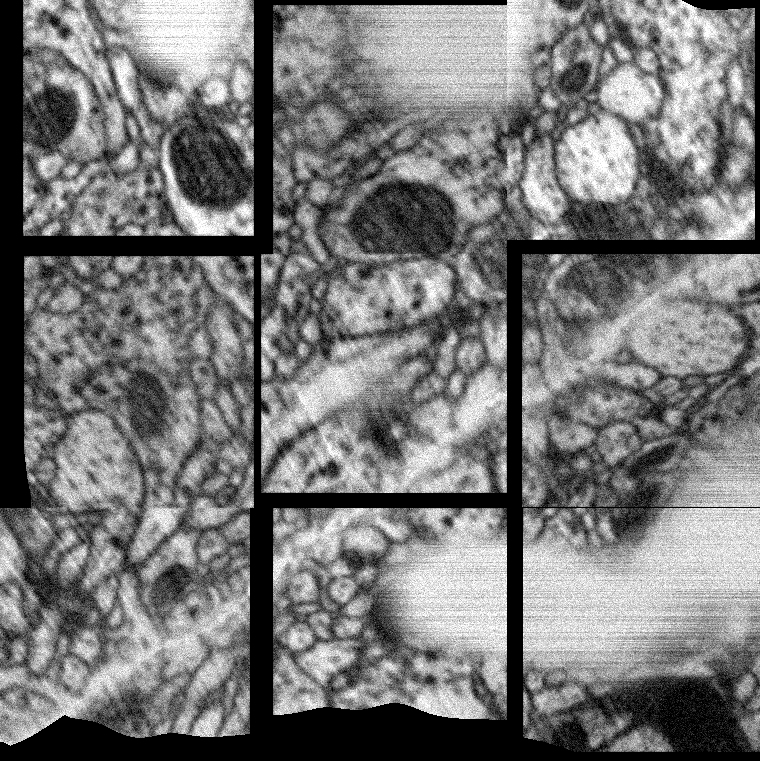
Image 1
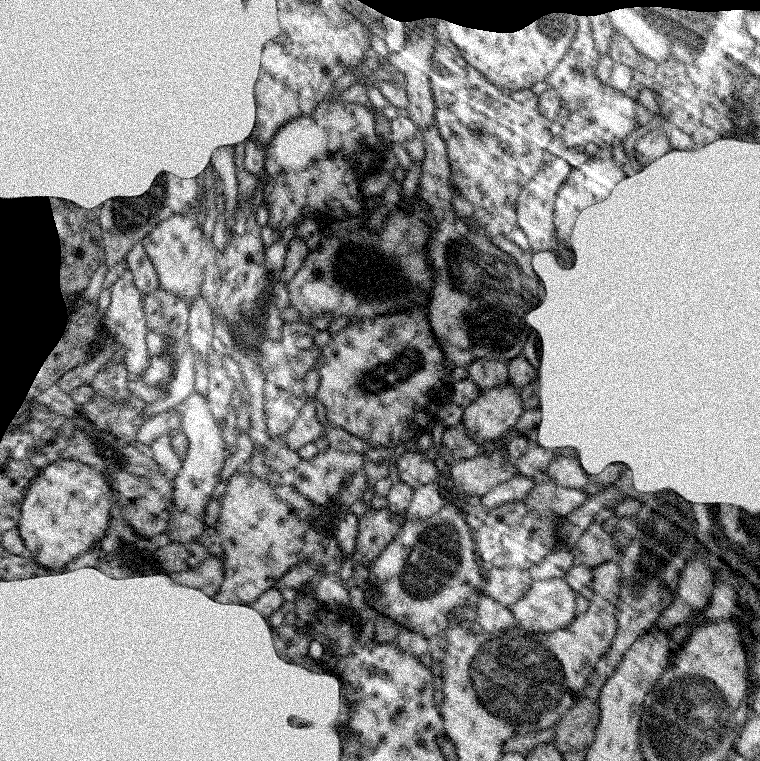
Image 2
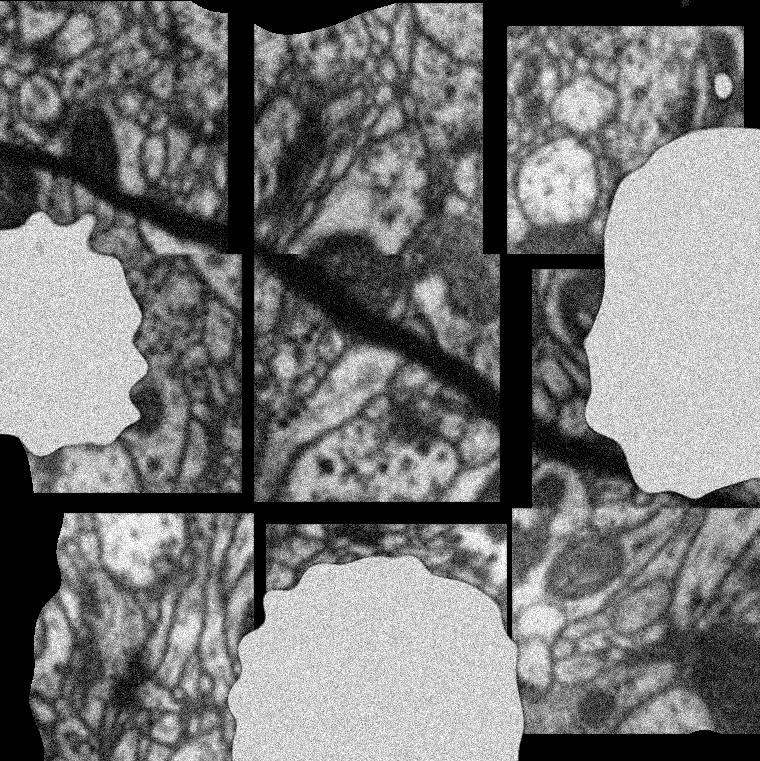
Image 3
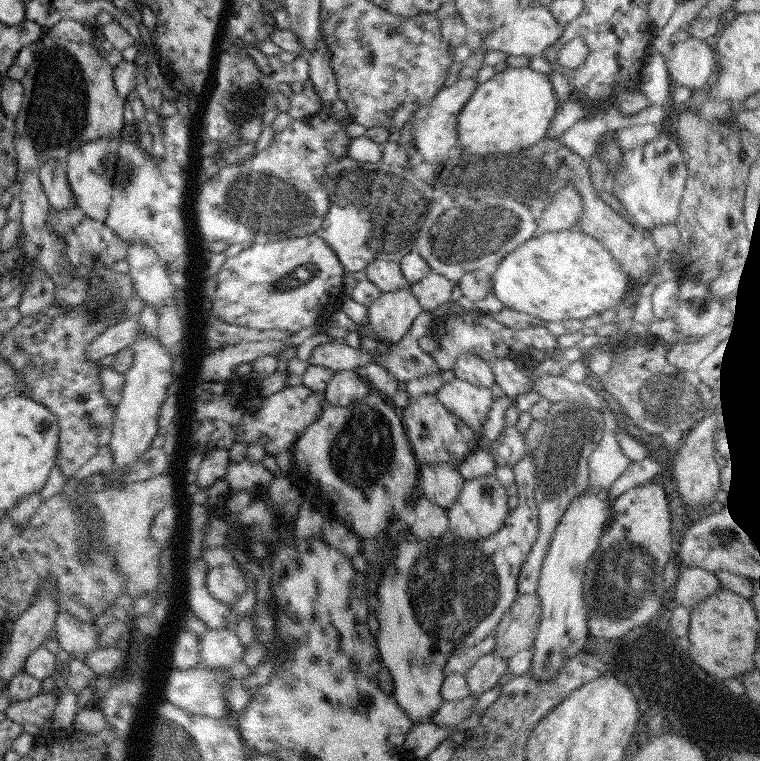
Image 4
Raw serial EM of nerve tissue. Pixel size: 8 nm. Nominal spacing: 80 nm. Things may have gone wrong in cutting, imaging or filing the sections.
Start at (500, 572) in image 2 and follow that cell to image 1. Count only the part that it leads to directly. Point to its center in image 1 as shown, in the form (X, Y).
(527, 528)

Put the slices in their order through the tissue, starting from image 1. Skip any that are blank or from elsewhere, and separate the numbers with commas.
1, 3, 4, 2

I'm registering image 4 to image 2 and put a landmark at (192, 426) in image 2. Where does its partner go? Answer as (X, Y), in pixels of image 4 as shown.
(135, 344)

